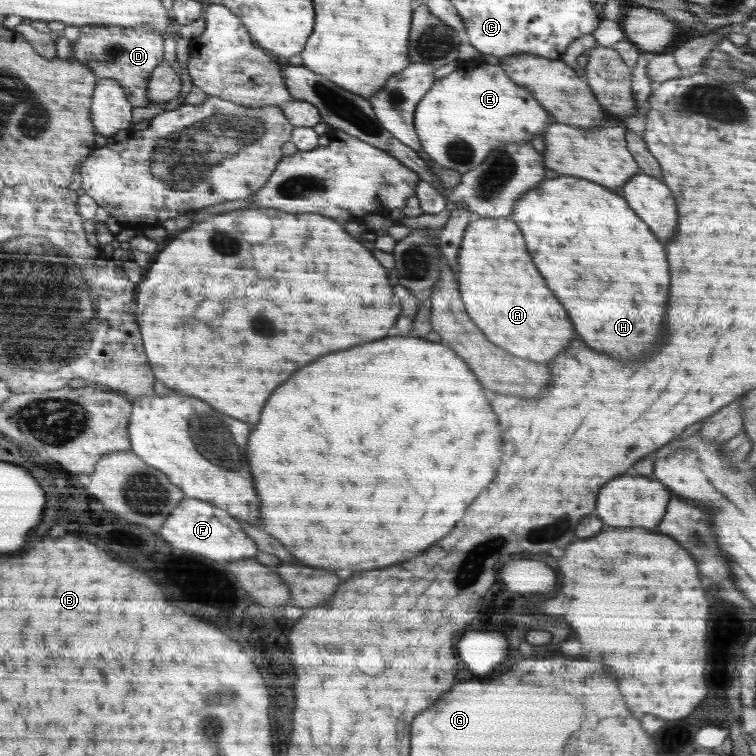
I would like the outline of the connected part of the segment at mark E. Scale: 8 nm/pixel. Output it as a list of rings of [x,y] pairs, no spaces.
[[[478,59],[460,62],[457,69],[448,76],[435,79],[428,94],[417,104],[414,113],[415,129],[423,146],[422,155],[463,175],[482,164],[490,150],[494,150],[500,142],[510,140],[510,144],[524,144],[530,142],[536,134],[544,132],[550,124],[548,112],[536,102],[536,98],[526,88],[516,86],[514,82],[502,72],[500,65],[486,64]]]

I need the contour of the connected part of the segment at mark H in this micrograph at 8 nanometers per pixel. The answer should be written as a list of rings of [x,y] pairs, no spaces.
[[[558,176],[526,192],[526,196],[516,202],[512,220],[524,228],[524,240],[528,240],[528,248],[534,252],[532,256],[536,256],[548,288],[552,288],[556,296],[564,300],[564,308],[572,312],[580,338],[588,340],[598,352],[608,352],[618,360],[644,360],[660,346],[660,338],[664,336],[662,322],[670,292],[670,274],[664,246],[618,194],[590,180]]]

